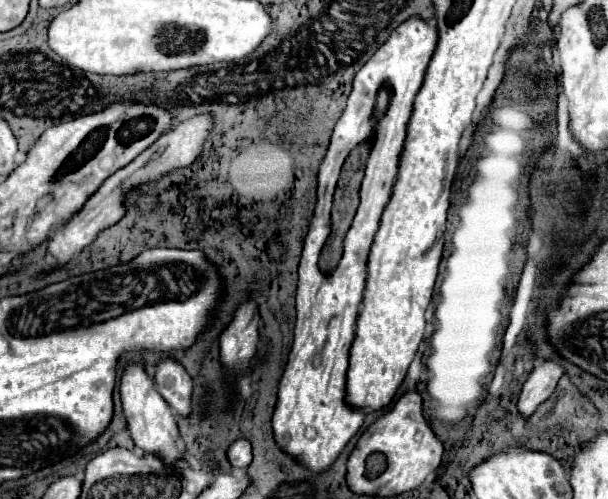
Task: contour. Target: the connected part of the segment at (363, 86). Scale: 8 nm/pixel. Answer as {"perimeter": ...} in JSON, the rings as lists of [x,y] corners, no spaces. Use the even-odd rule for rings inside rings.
{"perimeter":[[[421,18],[403,22],[395,30],[395,36],[389,36],[389,40],[357,72],[353,80],[353,92],[349,94],[347,106],[335,124],[329,150],[317,174],[317,204],[309,222],[309,232],[305,236],[305,246],[299,262],[295,342],[279,384],[279,400],[273,414],[275,442],[311,470],[327,470],[363,424],[365,412],[345,402],[349,348],[355,338],[355,320],[367,280],[367,254],[397,178],[397,164],[407,134],[405,128],[409,114],[413,110],[413,98],[421,88],[435,46],[437,30],[427,22],[421,22]],[[381,92],[387,98],[387,110],[383,118],[375,118],[375,104]],[[367,140],[371,142],[371,152],[361,184],[361,204],[345,236],[345,250],[339,266],[333,272],[323,274],[317,262],[331,230],[331,204],[337,180],[349,152]]]}

